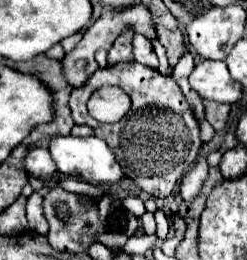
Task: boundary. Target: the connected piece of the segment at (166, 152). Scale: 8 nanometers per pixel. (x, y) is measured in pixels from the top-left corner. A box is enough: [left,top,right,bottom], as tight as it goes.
[71,61,201,197]

